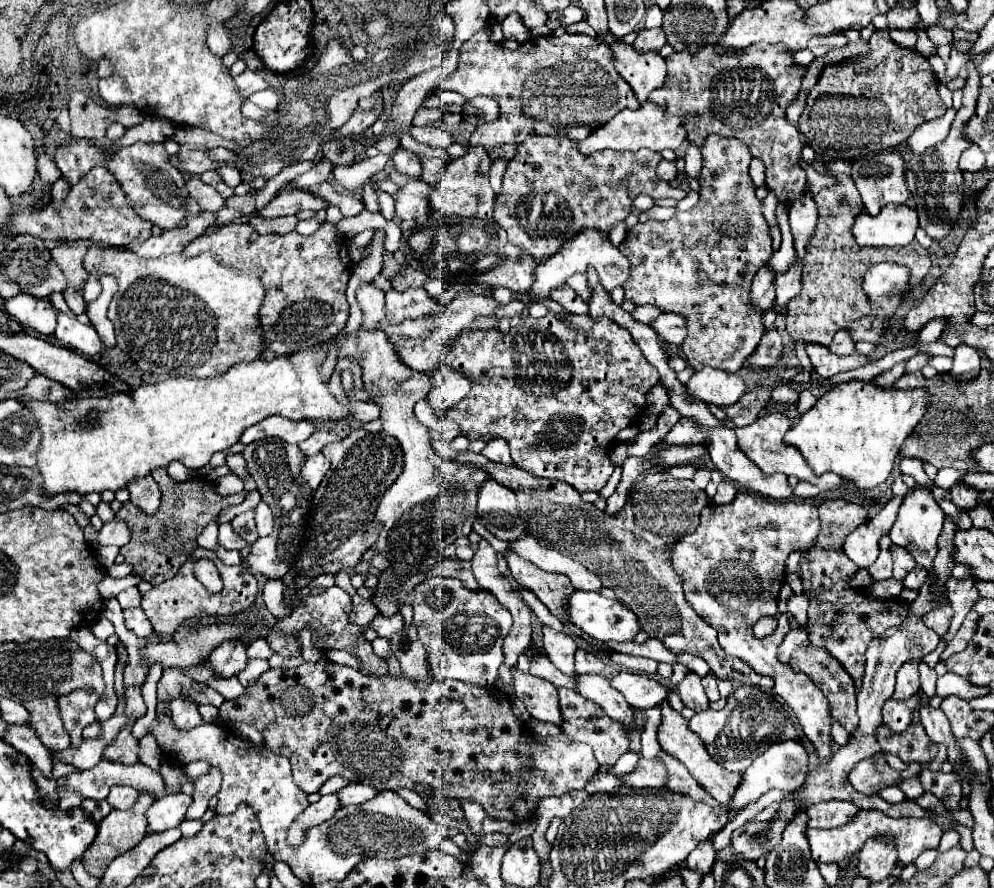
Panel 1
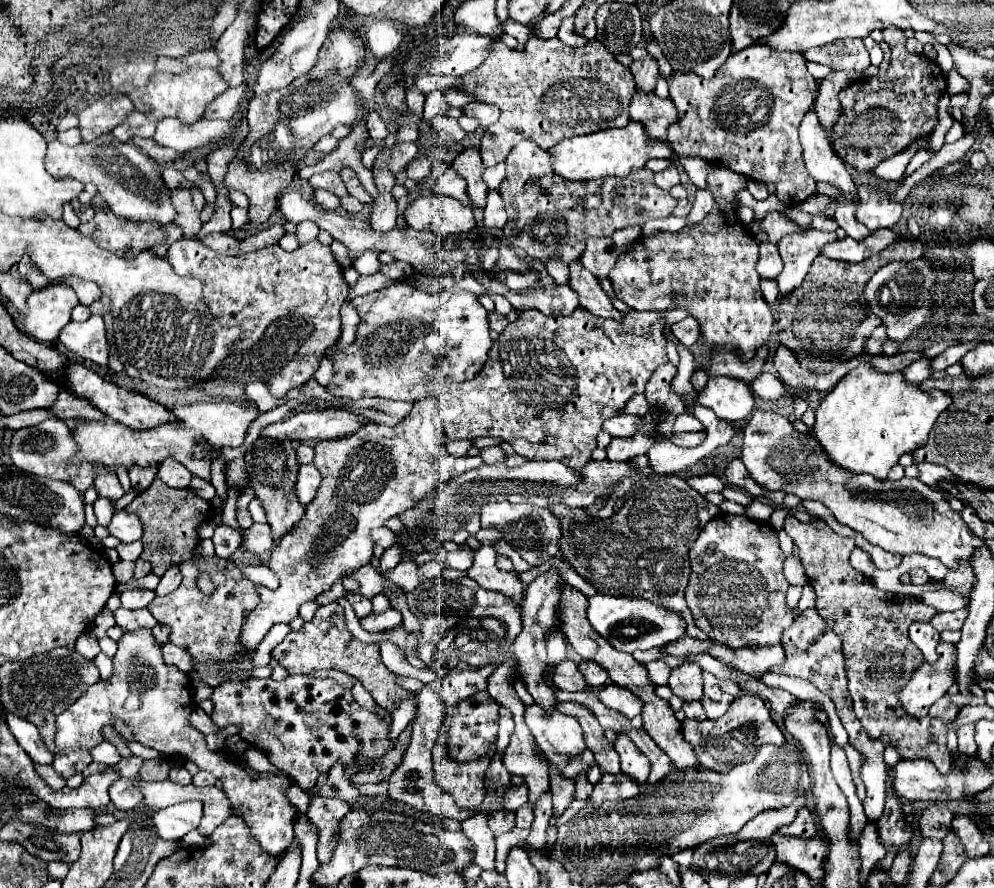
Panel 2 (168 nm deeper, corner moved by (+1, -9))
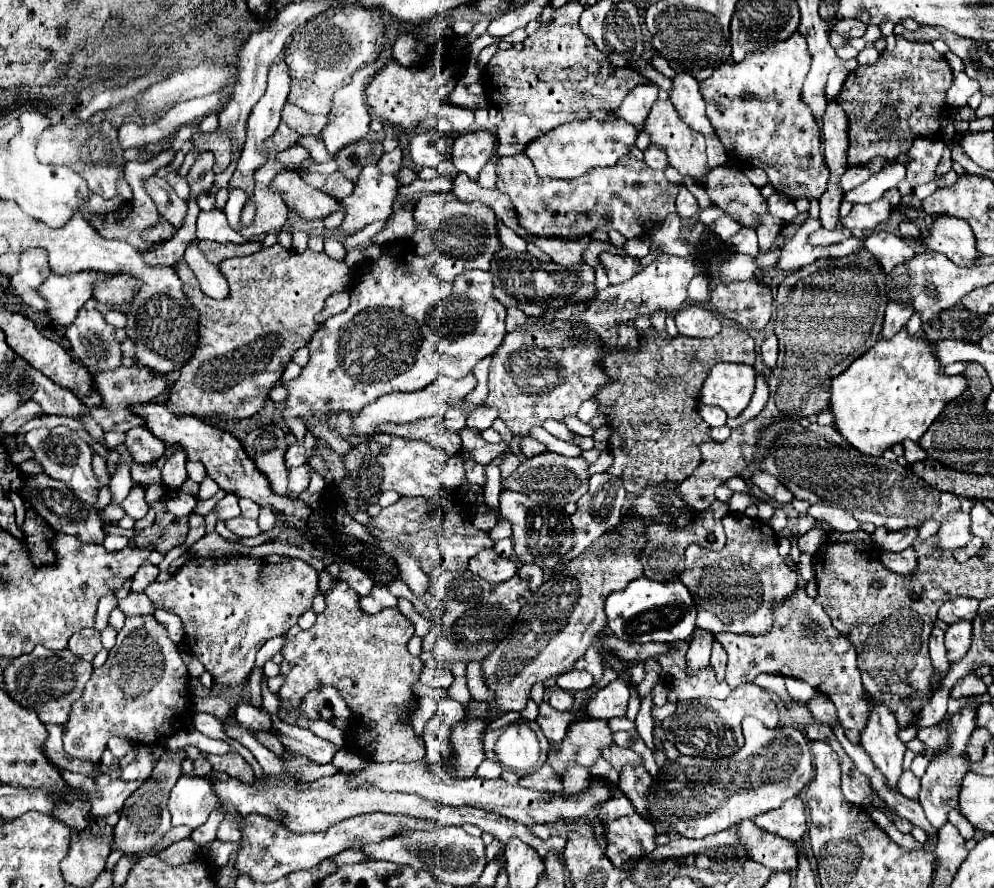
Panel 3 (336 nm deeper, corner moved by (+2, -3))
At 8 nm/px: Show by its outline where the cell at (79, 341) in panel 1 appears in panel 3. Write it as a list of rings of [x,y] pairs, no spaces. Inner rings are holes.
[[[84,308],[66,330],[66,338],[72,344],[72,356],[84,366],[92,366],[92,374],[120,368],[122,350],[114,334],[116,328],[106,324],[102,312]]]

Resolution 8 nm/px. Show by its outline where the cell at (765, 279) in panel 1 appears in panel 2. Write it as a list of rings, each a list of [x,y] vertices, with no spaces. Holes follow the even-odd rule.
[[[769,242],[759,244],[759,262],[757,262],[759,276],[767,280],[775,280],[781,274],[781,270],[783,270],[783,262],[777,246]]]

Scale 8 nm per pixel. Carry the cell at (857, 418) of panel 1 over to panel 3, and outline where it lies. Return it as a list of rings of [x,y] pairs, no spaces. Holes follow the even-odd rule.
[[[902,328],[896,336],[890,340],[878,340],[866,354],[862,354],[858,360],[850,364],[846,372],[842,372],[838,378],[832,380],[832,400],[830,410],[836,418],[836,428],[840,434],[862,454],[882,456],[884,450],[892,448],[892,444],[902,442],[904,438],[920,440],[924,432],[930,428],[930,424],[936,420],[936,416],[942,412],[942,408],[956,400],[964,390],[968,388],[968,378],[962,376],[946,376],[942,372],[942,366],[938,362],[936,344],[914,338],[908,334],[906,328]]]

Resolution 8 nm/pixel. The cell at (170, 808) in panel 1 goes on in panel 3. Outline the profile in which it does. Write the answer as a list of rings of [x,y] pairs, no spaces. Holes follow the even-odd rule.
[[[180,776],[168,800],[172,824],[184,824],[190,828],[202,826],[208,820],[210,812],[218,806],[220,802],[212,790],[212,780],[200,776]]]

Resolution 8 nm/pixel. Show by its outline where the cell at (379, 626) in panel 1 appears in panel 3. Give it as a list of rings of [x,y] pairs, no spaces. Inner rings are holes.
[[[374,584],[372,592],[364,598],[360,598],[360,606],[368,614],[376,614],[376,612],[380,612],[384,608],[390,608],[390,606],[396,606],[396,604],[398,604],[398,598],[390,594],[386,584]]]

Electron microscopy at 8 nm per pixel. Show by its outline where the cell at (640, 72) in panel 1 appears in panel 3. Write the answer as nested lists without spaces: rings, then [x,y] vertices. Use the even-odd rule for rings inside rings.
[[[656,106],[656,108],[652,110],[652,114],[648,114],[644,130],[650,134],[652,142],[666,146],[670,166],[674,166],[682,176],[692,176],[698,184],[704,184],[702,178],[708,174],[704,136],[702,136],[700,132],[688,128],[688,126],[682,122],[682,118],[678,116],[678,112],[666,112],[664,106]]]

